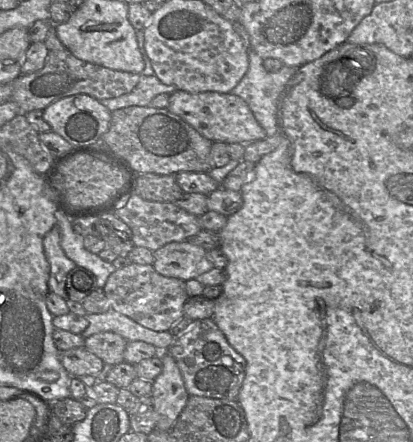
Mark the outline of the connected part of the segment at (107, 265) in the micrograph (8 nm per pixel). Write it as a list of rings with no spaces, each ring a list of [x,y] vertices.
[[[56,211],[56,219],[60,229],[61,247],[67,257],[76,265],[90,270],[96,276],[97,286],[103,289],[108,277],[116,270],[113,263],[103,260],[84,247],[83,236],[73,229],[68,217]]]

